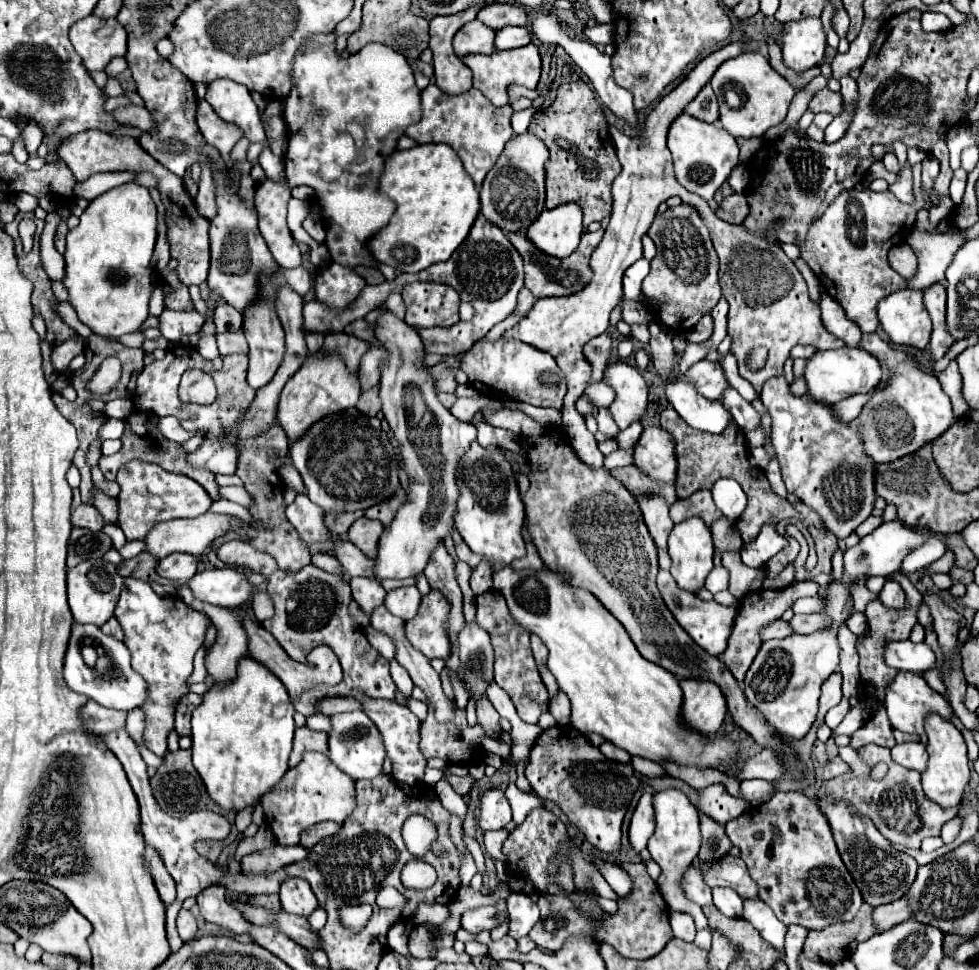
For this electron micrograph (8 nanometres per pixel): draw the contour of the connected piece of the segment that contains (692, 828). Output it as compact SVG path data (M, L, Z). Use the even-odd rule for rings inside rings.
M668 789L668 791L660 791L654 795L654 811L656 811L656 831L648 841L648 851L652 855L652 859L662 867L662 875L658 877L658 889L666 901L666 905L670 907L670 911L682 911L694 917L696 927L704 929L708 927L708 921L702 913L702 907L698 907L696 903L692 903L684 891L682 891L682 877L686 873L686 869L692 865L692 861L696 859L700 845L702 845L702 835L700 835L700 825L698 825L698 811L696 807L688 801L688 797L676 789Z

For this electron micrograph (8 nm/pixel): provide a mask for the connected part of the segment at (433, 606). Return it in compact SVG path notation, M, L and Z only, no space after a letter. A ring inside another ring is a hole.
M432 589L428 595L422 597L416 617L406 621L406 639L428 659L446 661L452 653L448 617L450 601L444 597L442 591Z

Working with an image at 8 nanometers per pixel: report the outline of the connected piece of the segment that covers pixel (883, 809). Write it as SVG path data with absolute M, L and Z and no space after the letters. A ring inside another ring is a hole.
M866 745L858 749L860 757L872 767L878 761L884 761L888 765L888 775L882 781L872 779L860 779L854 775L842 775L838 779L824 781L818 795L830 797L830 799L846 799L854 805L854 809L862 815L868 815L876 829L890 841L904 847L920 849L920 841L924 837L940 835L940 827L958 815L960 807L954 807L954 811L942 811L936 803L926 799L922 785L920 785L920 773L904 769L902 765L894 763L890 757L890 749L878 747L878 745Z

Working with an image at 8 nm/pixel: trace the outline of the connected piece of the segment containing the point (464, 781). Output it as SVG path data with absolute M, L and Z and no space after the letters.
M450 775L450 785L454 787L454 791L458 793L458 795L466 795L470 789L472 789L472 785L476 783L476 779L472 777L472 775L466 775L466 777L458 777L458 775Z

